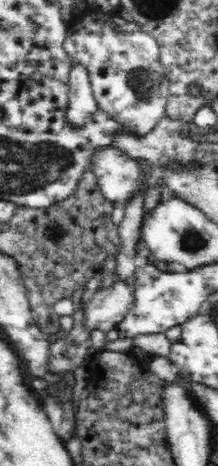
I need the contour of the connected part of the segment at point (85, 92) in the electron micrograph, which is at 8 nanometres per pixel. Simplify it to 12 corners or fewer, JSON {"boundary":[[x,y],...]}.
{"boundary":[[70,57],[69,120],[75,126],[97,105],[90,73]]}

